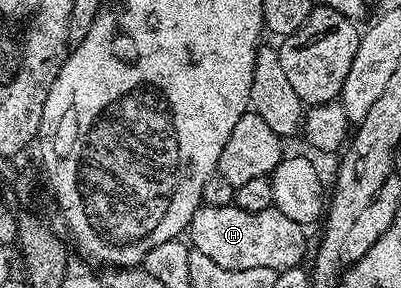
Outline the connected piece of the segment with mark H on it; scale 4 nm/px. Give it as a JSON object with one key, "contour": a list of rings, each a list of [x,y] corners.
{"contour":[[[233,205],[228,207],[201,206],[192,217],[188,228],[188,239],[193,250],[204,253],[216,265],[224,265],[224,269],[272,269],[273,271],[287,271],[290,267],[299,266],[306,255],[306,235],[304,227],[284,217],[274,206],[264,209],[260,213],[248,213],[244,209]]]}

